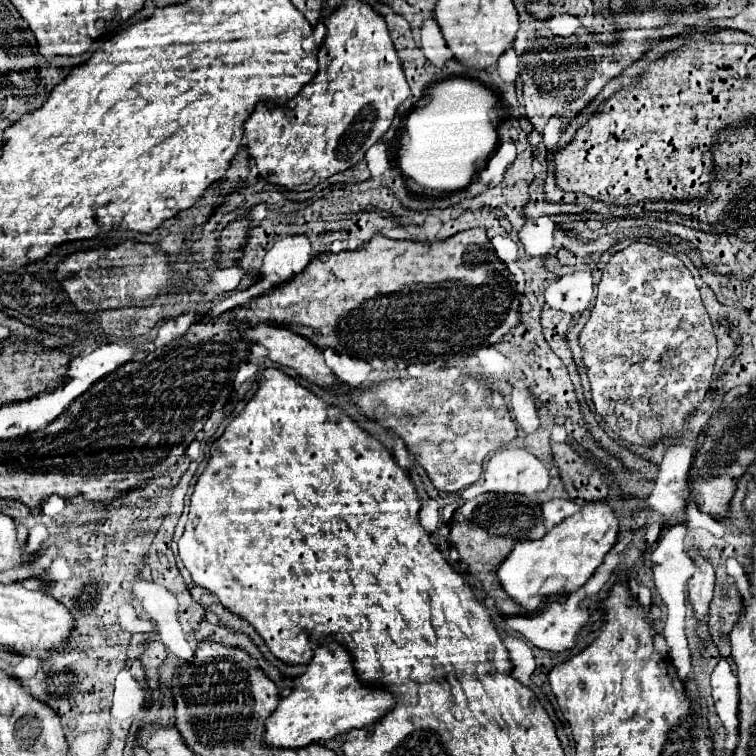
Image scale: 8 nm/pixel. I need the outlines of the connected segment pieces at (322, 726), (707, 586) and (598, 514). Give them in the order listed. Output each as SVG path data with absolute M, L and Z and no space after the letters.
M338 642L320 644L314 650L306 672L298 678L298 684L290 696L282 698L276 710L264 724L264 744L268 748L304 748L312 742L330 740L352 728L364 728L374 724L394 704L394 696L378 686L368 686L358 680L352 658Z
M690 552L696 562L696 572L688 582L688 600L694 606L698 622L708 622L708 606L714 592L714 568L696 552Z
M588 502L574 516L556 524L544 538L516 542L510 556L500 564L498 578L508 596L526 608L528 616L538 616L546 606L546 598L554 596L554 592L570 594L584 586L604 562L616 538L618 516L614 510L604 502Z

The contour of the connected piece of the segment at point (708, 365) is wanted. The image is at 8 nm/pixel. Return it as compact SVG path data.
M632 244L616 254L612 254L610 262L604 268L602 280L598 284L598 298L596 304L592 308L590 320L586 322L582 334L580 334L580 346L582 346L582 354L584 354L584 364L588 370L588 378L590 378L590 388L592 388L592 400L596 406L596 412L604 418L604 422L626 442L632 444L642 444L642 446L652 446L658 444L662 438L678 438L682 432L682 426L686 424L688 416L702 404L708 388L710 388L710 380L712 380L712 368L714 368L714 360L716 360L716 336L714 336L714 328L712 322L708 318L708 312L700 300L700 292L696 288L696 282L690 274L690 270L672 254L660 250L658 246L652 244Z

